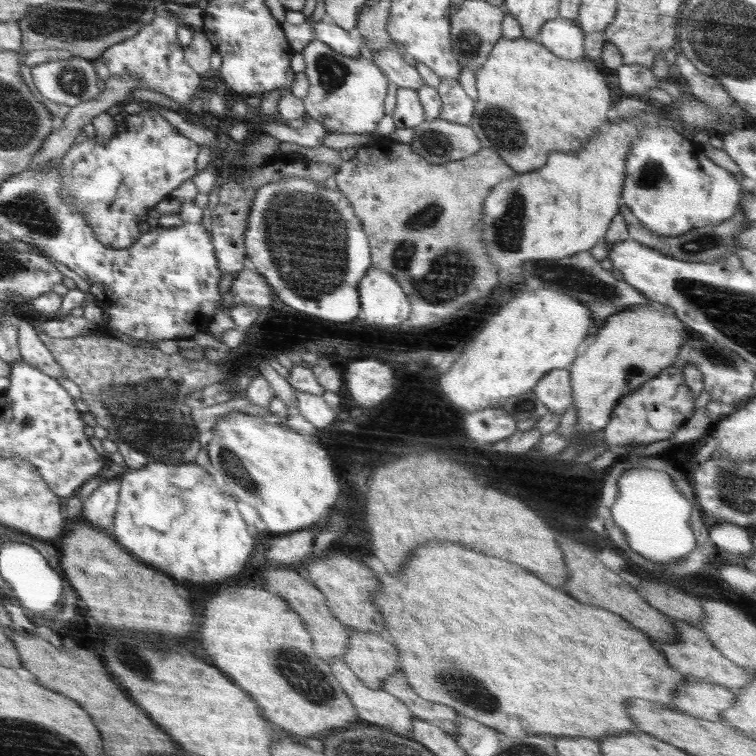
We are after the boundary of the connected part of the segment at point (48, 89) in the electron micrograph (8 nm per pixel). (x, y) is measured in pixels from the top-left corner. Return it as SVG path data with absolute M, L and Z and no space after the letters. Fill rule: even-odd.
M72 57L31 68L34 86L46 100L66 106L91 101L100 94L93 60Z

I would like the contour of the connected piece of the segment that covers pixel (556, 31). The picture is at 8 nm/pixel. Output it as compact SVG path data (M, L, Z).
M559 16L554 20L548 20L533 40L559 58L570 61L588 61L584 51L585 32L576 20L564 20Z

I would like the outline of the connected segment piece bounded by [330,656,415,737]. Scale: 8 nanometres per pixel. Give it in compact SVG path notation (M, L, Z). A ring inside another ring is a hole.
M336 656L332 660L334 660L334 662L330 662L332 672L334 672L336 680L342 684L344 693L348 695L352 704L356 707L356 713L358 713L361 721L383 727L384 730L400 736L411 737L412 722L414 722L415 716L406 704L382 689L374 690L364 686L361 680L348 668L342 656Z

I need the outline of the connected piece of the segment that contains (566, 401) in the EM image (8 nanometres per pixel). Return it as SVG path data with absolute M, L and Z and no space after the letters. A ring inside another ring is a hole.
M567 368L549 370L533 389L537 400L554 416L563 416L573 404L570 387L570 372Z

